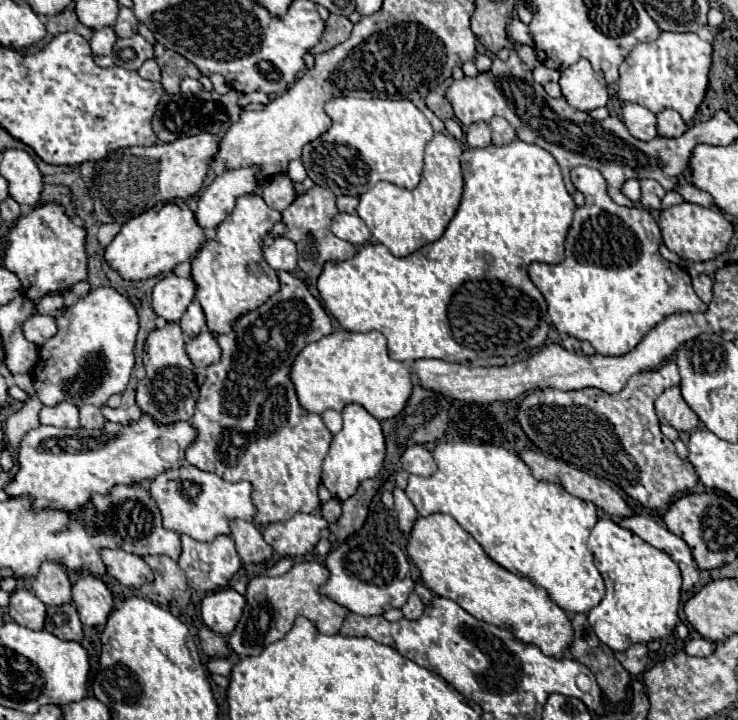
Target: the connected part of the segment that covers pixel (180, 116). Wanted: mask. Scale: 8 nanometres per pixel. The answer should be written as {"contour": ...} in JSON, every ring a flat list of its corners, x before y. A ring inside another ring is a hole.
{"contour":[[230,88,226,94,218,94,218,92,200,92,198,96,192,98,186,98,182,92,176,96,176,94,168,94,164,92,164,96,160,98,158,106,156,106,156,112,152,116,152,130,154,134,158,136,160,142,174,142,178,138,184,138,184,136,192,136,192,134,200,134,200,132,212,132,216,134,218,138,222,138,228,128,238,120,240,116,240,106,238,106,238,100,242,98,244,94]]}

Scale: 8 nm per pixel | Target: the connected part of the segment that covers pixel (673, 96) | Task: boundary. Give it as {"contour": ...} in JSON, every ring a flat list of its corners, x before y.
{"contour":[[662,32,654,42,648,44,638,44,628,58,620,66,620,82,618,82,618,96,624,102,636,102,650,112,658,114,666,108,676,110,686,124,692,122,704,94,708,88,708,68,712,62,712,42,698,38,698,34,674,34,674,32]]}

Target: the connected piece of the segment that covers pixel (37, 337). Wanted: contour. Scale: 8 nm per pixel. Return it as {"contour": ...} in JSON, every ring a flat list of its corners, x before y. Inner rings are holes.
{"contour":[[36,312,24,322,22,330,24,330,24,336,30,342,40,346,40,344,44,344,48,338,52,338,56,334,56,320,52,316,48,316,48,314]]}

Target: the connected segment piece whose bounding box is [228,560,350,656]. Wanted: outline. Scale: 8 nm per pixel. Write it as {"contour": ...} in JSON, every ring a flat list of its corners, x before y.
{"contour":[[304,560,304,562,296,562,284,576,252,578,248,582,244,614,238,626,234,628,234,632,228,636,230,648,238,656,256,656,264,650,264,646,284,638,284,634,288,634,288,630,292,628,296,616,306,616,308,620,316,622,316,628,322,634,338,634,350,610,336,604,328,596,320,594,320,586,328,580,328,574,330,572,324,564,316,560]]}

